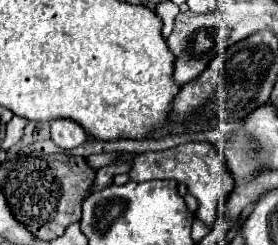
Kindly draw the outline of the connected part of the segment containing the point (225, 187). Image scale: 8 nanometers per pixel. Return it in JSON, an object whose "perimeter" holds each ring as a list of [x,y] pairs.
{"perimeter":[[[186,142],[171,149],[138,154],[133,158],[129,176],[130,180],[135,182],[145,182],[152,178],[174,178],[178,182],[186,182],[188,192],[200,204],[196,218],[200,218],[210,228],[216,226],[216,220],[218,220],[216,210],[220,200],[224,200],[234,188],[234,178],[224,168],[218,148],[210,142]]]}

